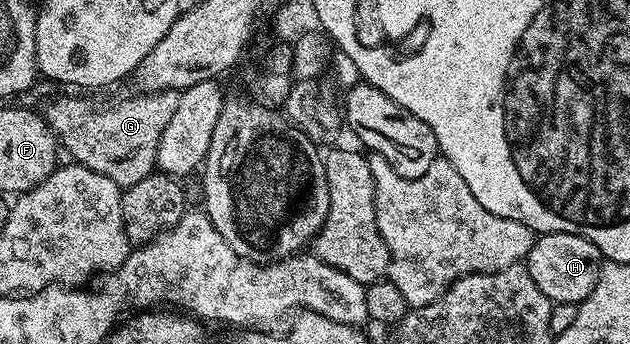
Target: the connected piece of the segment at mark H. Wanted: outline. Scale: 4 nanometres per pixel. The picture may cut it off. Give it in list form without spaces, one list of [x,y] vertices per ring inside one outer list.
[[[547,232],[534,239],[523,263],[531,278],[535,278],[535,286],[539,286],[539,290],[543,290],[543,294],[547,294],[554,304],[580,304],[587,294],[591,294],[591,290],[595,290],[595,282],[599,282],[603,257],[597,244],[586,236],[570,232]]]

